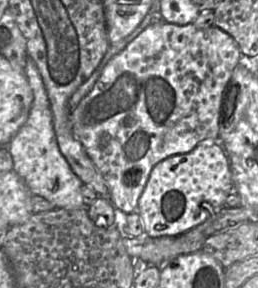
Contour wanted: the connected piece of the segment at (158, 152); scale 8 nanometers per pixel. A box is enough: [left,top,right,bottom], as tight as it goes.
[71,23,242,214]

